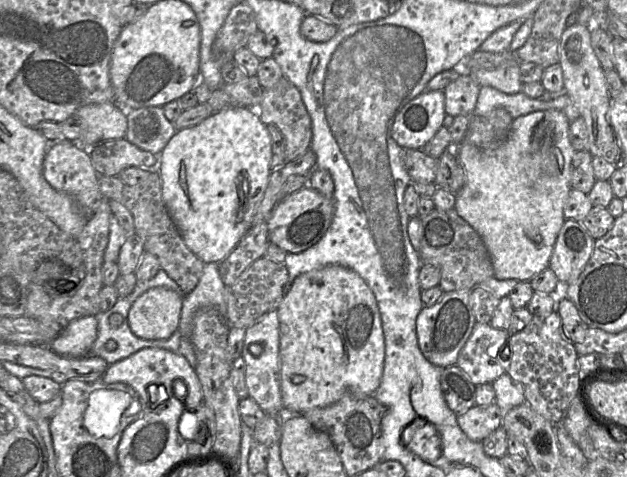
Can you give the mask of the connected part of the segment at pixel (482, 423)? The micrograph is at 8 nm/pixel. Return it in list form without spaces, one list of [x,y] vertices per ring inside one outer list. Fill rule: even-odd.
[[[495,402],[488,406],[475,405],[467,412],[458,415],[457,422],[470,440],[482,442],[494,430],[502,426],[506,412],[502,411]]]

